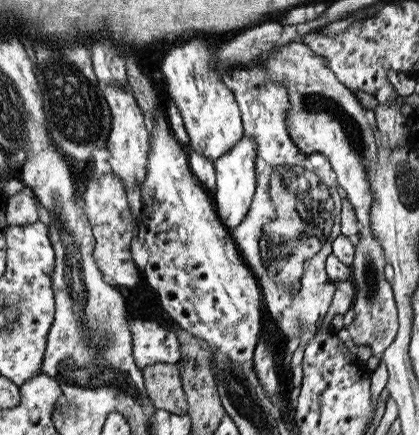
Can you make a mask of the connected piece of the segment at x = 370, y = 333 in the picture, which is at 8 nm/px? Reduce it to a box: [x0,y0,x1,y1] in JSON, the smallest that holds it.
[266,41,400,359]

